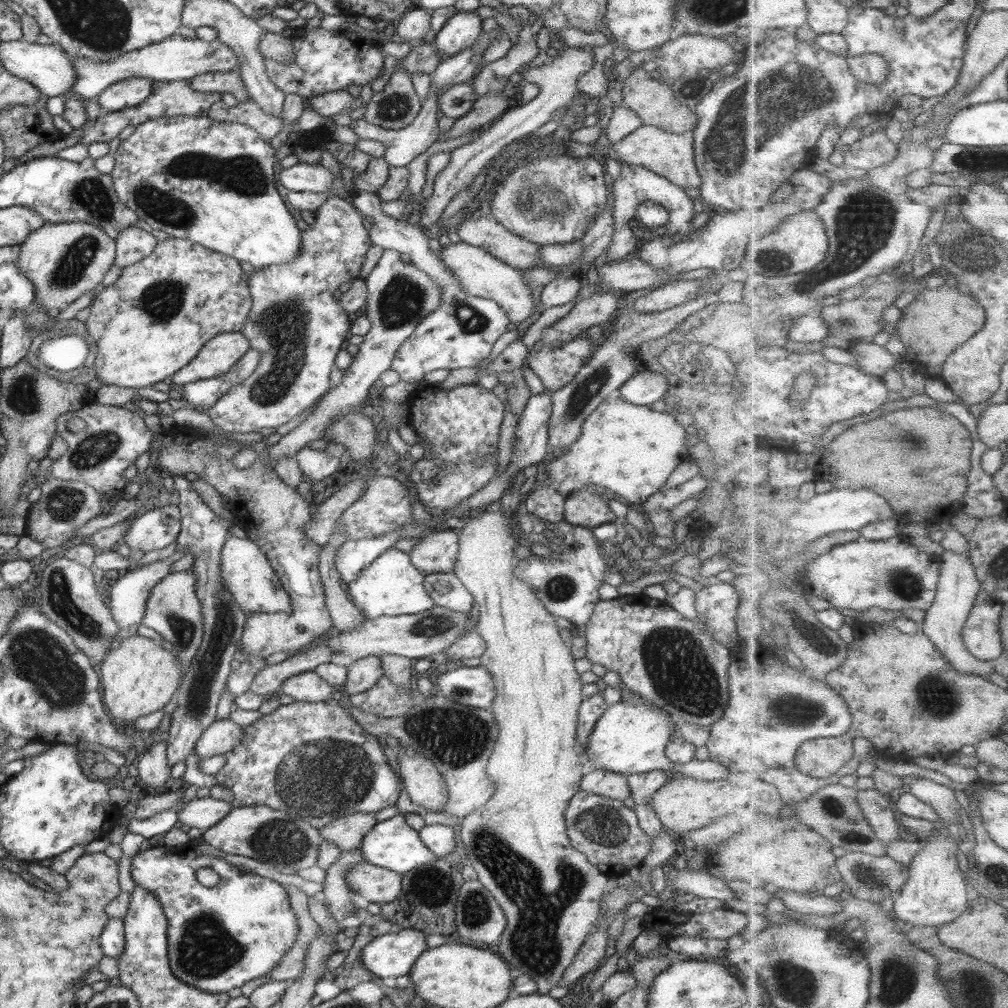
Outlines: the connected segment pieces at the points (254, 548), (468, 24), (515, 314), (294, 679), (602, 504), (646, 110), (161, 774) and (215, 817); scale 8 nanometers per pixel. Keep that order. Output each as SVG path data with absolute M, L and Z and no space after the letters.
M228 536L221 551L220 569L220 580L224 588L230 592L232 602L236 603L246 616L249 612L276 612L288 615L292 611L290 598L281 586L280 579L261 552L261 548L249 538Z
M476 10L458 12L447 20L434 38L434 47L442 59L448 59L472 47L482 33L483 20Z
M455 238L449 246L442 247L438 253L443 264L451 268L451 272L459 280L466 294L496 301L506 311L506 316L512 323L521 324L532 316L536 306L532 297L532 288L525 283L520 269L508 266L483 248Z
M306 671L288 677L281 684L281 689L296 701L311 703L319 703L338 694L338 689L322 680L316 671Z
M594 489L577 490L565 497L563 521L590 530L617 521L607 498Z
M637 68L625 79L622 88L623 106L632 110L642 120L643 125L652 125L666 132L692 134L698 125L696 111L676 100L671 83L661 81L656 76L653 78L642 68Z
M153 742L149 750L139 757L139 776L150 788L171 784L170 767L167 759L167 743Z
M196 797L177 813L178 820L182 824L205 831L220 822L220 819L225 817L230 809L232 809L232 806L228 802L224 802L224 800Z

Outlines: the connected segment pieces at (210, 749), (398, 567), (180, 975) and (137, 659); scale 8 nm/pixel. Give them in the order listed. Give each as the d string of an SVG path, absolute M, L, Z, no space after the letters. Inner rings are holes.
M229 718L214 721L196 741L193 752L202 760L230 752L243 739L243 727Z
M393 547L378 556L368 568L364 568L356 580L345 584L345 590L348 598L364 613L366 619L413 615L435 605L424 589L424 578L425 574L412 565L410 556Z
M190 841L184 845L178 846L158 844L144 851L139 851L138 854L132 857L130 874L135 884L151 892L158 899L158 902L160 902L163 908L165 917L167 918L167 955L169 956L169 965L172 974L184 984L199 988L200 991L212 994L228 993L232 988L241 987L243 984L246 984L246 982L254 980L254 978L260 978L260 976L266 976L269 972L272 972L272 969L282 960L282 957L294 946L299 931L299 920L294 909L291 907L289 895L283 885L275 880L270 880L270 878L264 878L263 876L258 876L258 874L252 874L251 872L244 872L237 866L228 864L219 856L202 854L195 849L196 846L197 844ZM198 868L212 868L214 872L219 874L219 882L214 887L206 887L199 884L198 879L196 879L196 870L198 870Z
M129 635L110 650L99 664L102 702L114 723L132 725L140 716L162 710L174 691L181 685L180 661L176 654L167 652L152 639Z

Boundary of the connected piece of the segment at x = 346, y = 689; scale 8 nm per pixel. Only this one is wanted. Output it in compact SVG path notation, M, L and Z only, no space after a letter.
M376 656L360 658L354 664L347 665L347 670L347 679L343 682L339 693L345 693L348 696L370 690L384 675L380 658Z

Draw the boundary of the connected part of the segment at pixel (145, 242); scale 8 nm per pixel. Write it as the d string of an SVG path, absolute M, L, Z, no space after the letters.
M136 226L124 229L115 241L114 265L121 269L134 266L144 257L150 256L159 243L151 233Z

